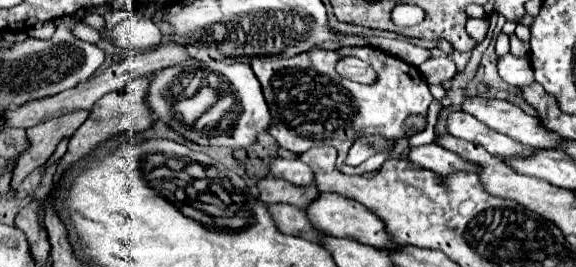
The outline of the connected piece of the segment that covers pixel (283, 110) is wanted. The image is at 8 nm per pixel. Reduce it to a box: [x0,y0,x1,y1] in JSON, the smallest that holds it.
[251,48,433,174]

